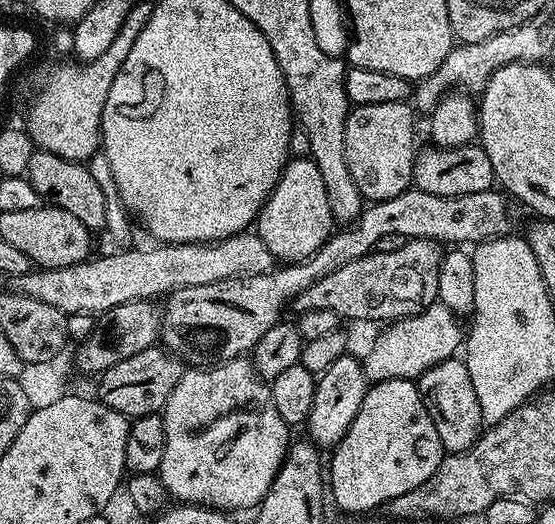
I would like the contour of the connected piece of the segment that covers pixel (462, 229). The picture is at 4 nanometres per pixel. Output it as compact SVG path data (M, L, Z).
M408 188L405 192L401 192L401 196L393 196L389 200L384 202L372 202L364 205L363 211L360 212L358 218L354 219L352 230L340 229L338 232L332 233L325 244L321 244L321 248L317 248L317 252L312 254L310 259L306 262L300 262L298 264L283 264L278 268L272 268L264 272L264 274L254 274L248 278L230 278L229 280L217 280L213 284L201 284L200 286L190 286L189 288L181 288L180 290L173 290L170 294L166 295L165 302L167 302L167 310L165 306L165 317L163 320L163 328L161 331L161 342L166 349L170 350L180 362L186 364L191 368L202 368L205 366L214 366L216 362L228 362L231 358L237 358L240 356L250 355L251 351L255 349L257 340L261 340L261 336L265 336L265 332L269 328L273 328L284 317L283 305L290 303L294 298L301 293L305 288L309 288L309 284L313 284L317 280L321 280L321 276L329 276L329 272L337 272L337 268L341 268L345 264L349 264L353 260L365 257L366 254L372 253L378 247L379 242L383 238L391 237L394 234L401 236L406 240L413 238L429 238L434 242L440 244L467 244L463 242L471 242L470 244L478 244L480 242L487 242L490 238L502 238L510 235L511 230L511 210L507 207L508 199L504 197L498 189L492 188L485 192L469 192L465 196L433 196L429 192L418 188Z

